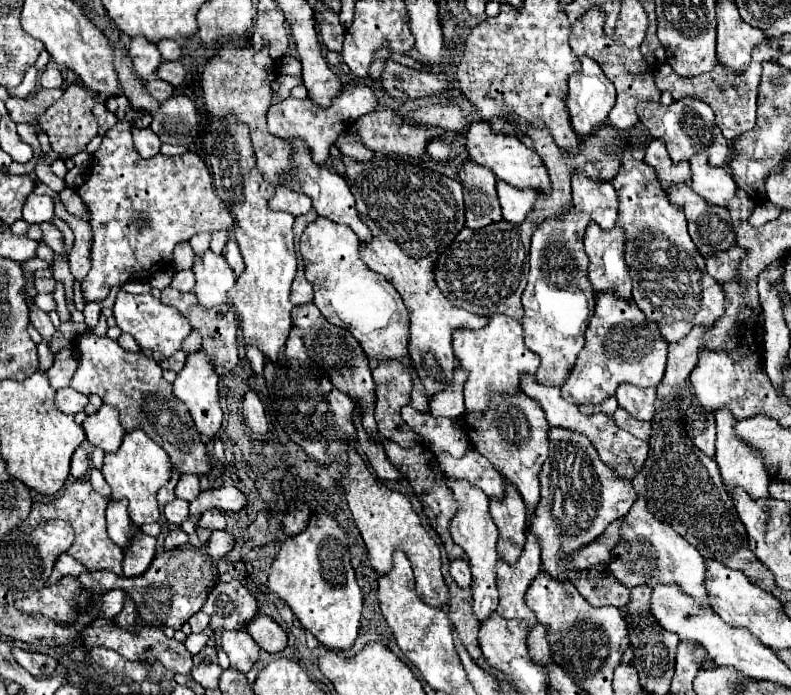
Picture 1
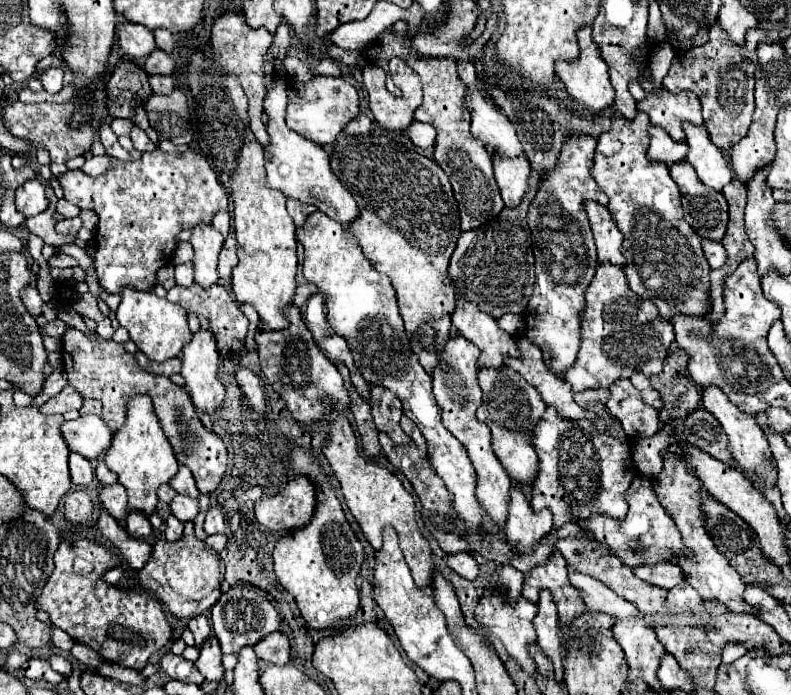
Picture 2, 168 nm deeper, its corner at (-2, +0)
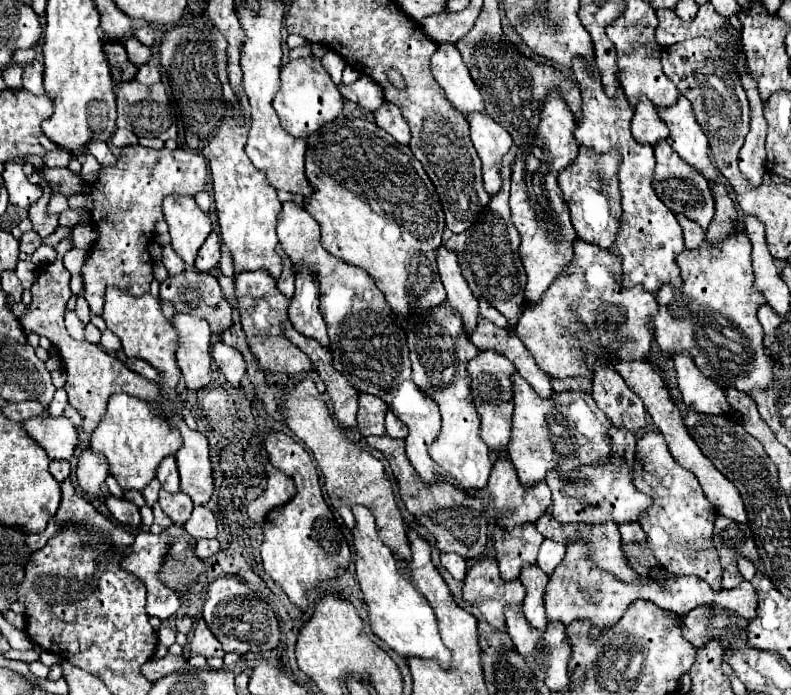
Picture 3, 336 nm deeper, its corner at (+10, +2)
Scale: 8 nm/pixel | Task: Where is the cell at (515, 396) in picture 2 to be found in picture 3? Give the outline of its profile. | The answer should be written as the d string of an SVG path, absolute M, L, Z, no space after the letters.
M481 352L467 364L471 378L471 396L473 404L481 416L481 440L489 450L503 452L509 444L511 416L513 416L513 374L515 366L505 356L497 352Z

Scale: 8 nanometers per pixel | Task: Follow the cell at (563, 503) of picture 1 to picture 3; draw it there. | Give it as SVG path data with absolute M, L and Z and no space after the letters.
M519 376L513 378L515 388L515 412L511 440L507 446L509 458L517 470L519 482L525 488L537 486L545 480L547 472L559 472L559 478L569 482L579 466L607 464L611 456L611 420L597 408L595 400L581 391L553 394L553 398L541 398Z

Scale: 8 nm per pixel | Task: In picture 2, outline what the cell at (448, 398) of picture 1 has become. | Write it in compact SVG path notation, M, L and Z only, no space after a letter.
M451 332L449 344L445 342L445 346L439 350L439 364L437 370L433 370L433 394L443 410L445 428L449 428L449 432L465 446L469 454L477 480L477 500L485 512L499 526L503 526L507 518L511 478L491 448L491 430L475 418L475 412L481 404L481 388L477 382L477 346L473 346L473 342L467 338L461 338L457 332Z

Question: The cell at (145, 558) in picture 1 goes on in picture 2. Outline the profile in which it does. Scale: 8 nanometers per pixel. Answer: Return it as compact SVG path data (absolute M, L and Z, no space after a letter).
M131 510L131 512L127 514L125 524L127 524L127 532L129 532L133 538L147 538L147 536L153 532L147 516L139 514L137 510Z

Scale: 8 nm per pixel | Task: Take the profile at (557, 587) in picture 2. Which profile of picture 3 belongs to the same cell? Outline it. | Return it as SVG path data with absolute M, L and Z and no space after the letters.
M523 524L521 528L513 528L513 532L501 532L501 528L495 528L493 540L501 578L513 582L519 580L523 566L537 564L543 536L535 530L535 524Z

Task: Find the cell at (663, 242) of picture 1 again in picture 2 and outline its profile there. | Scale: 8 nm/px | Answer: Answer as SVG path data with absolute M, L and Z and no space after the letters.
M611 114L611 130L597 138L591 174L601 192L609 198L613 220L625 240L621 254L625 256L625 280L629 288L651 300L663 318L673 314L705 316L709 312L709 264L701 250L701 238L683 218L681 196L677 184L669 176L663 162L649 162L649 118L637 114L633 120Z

